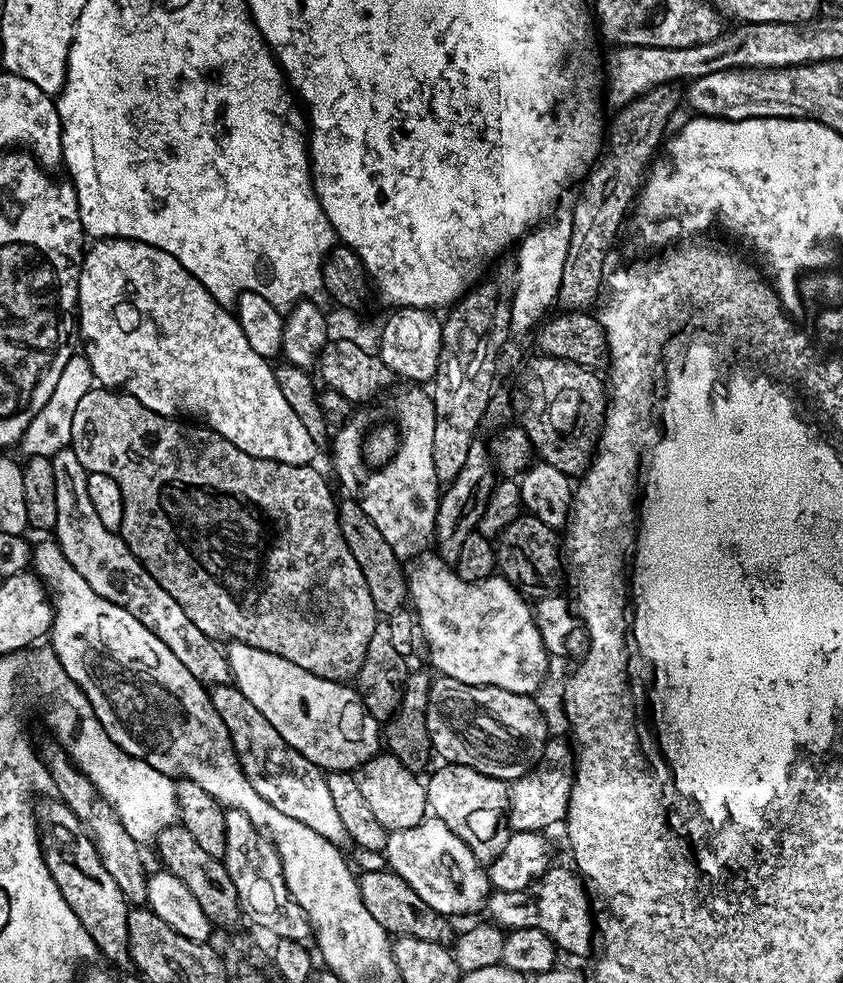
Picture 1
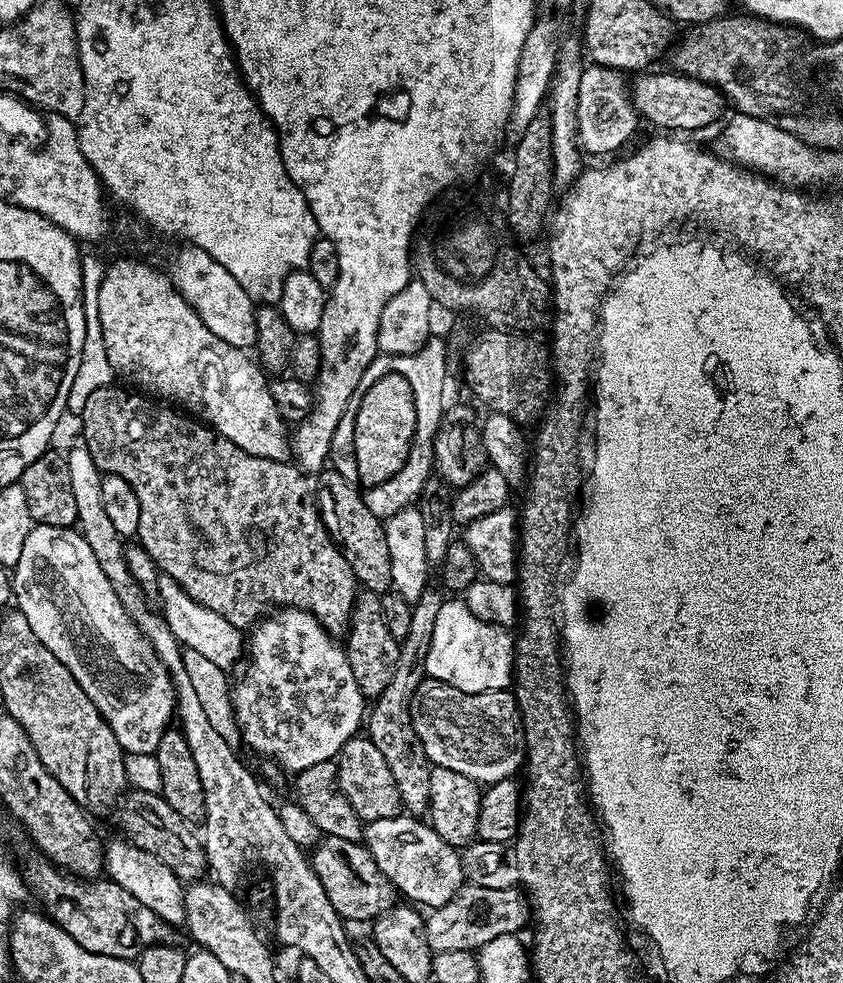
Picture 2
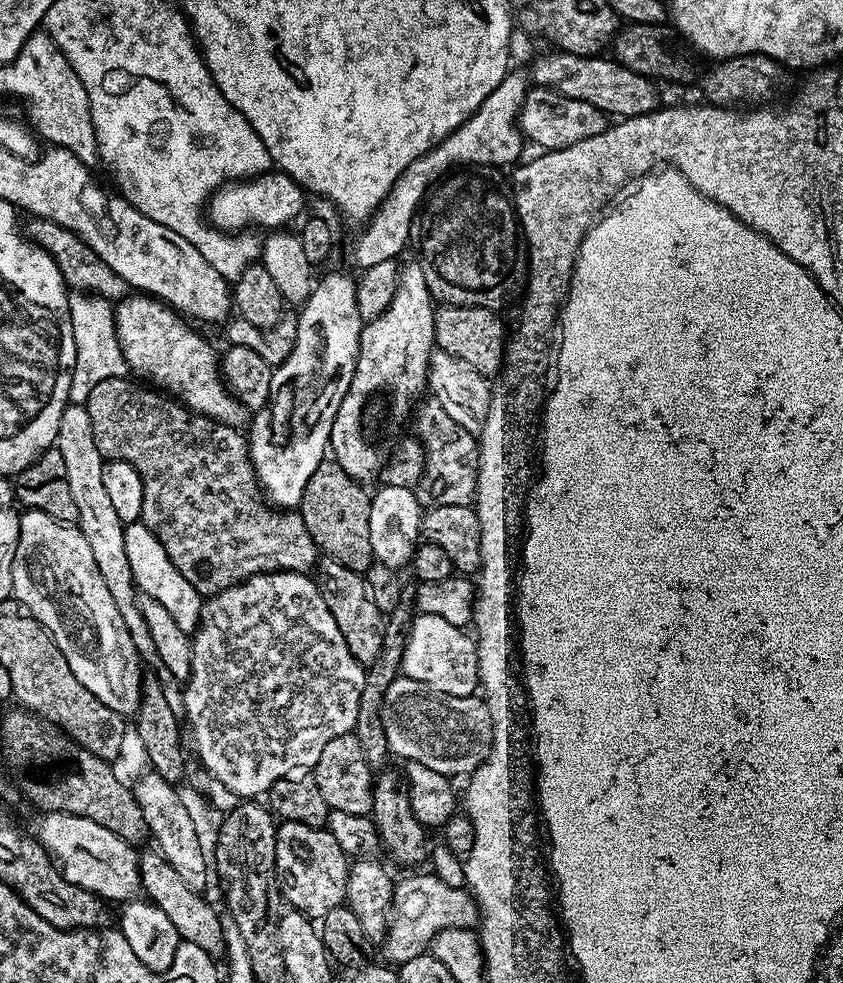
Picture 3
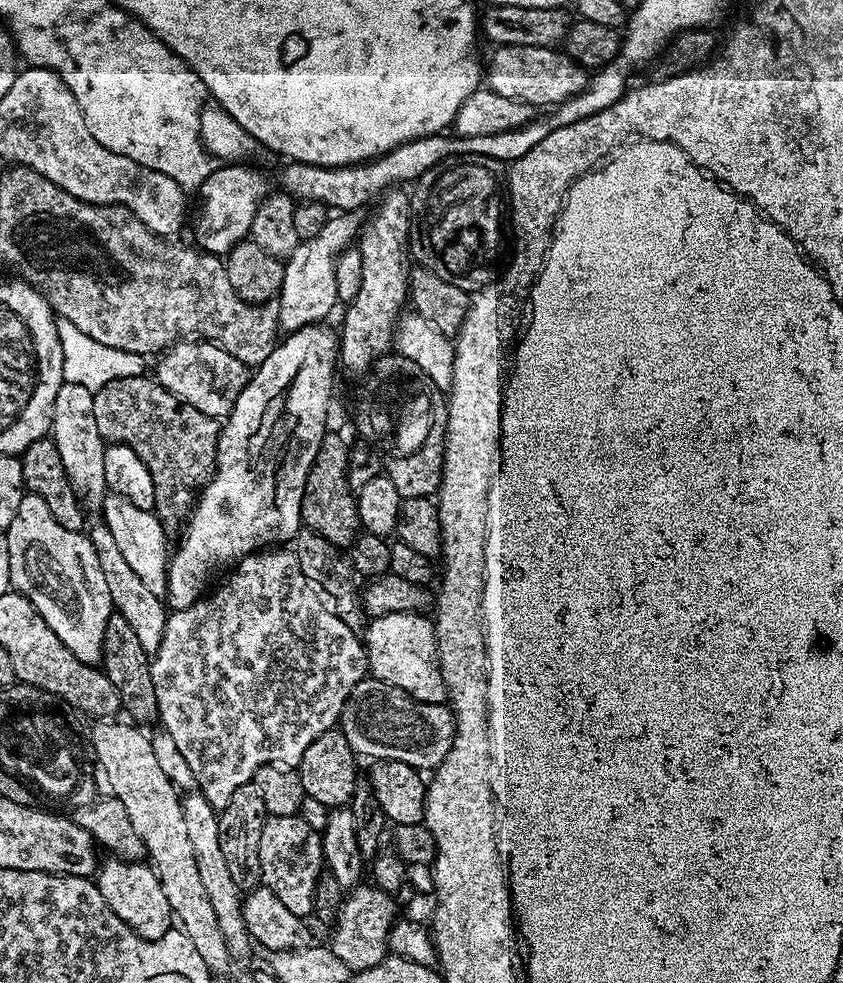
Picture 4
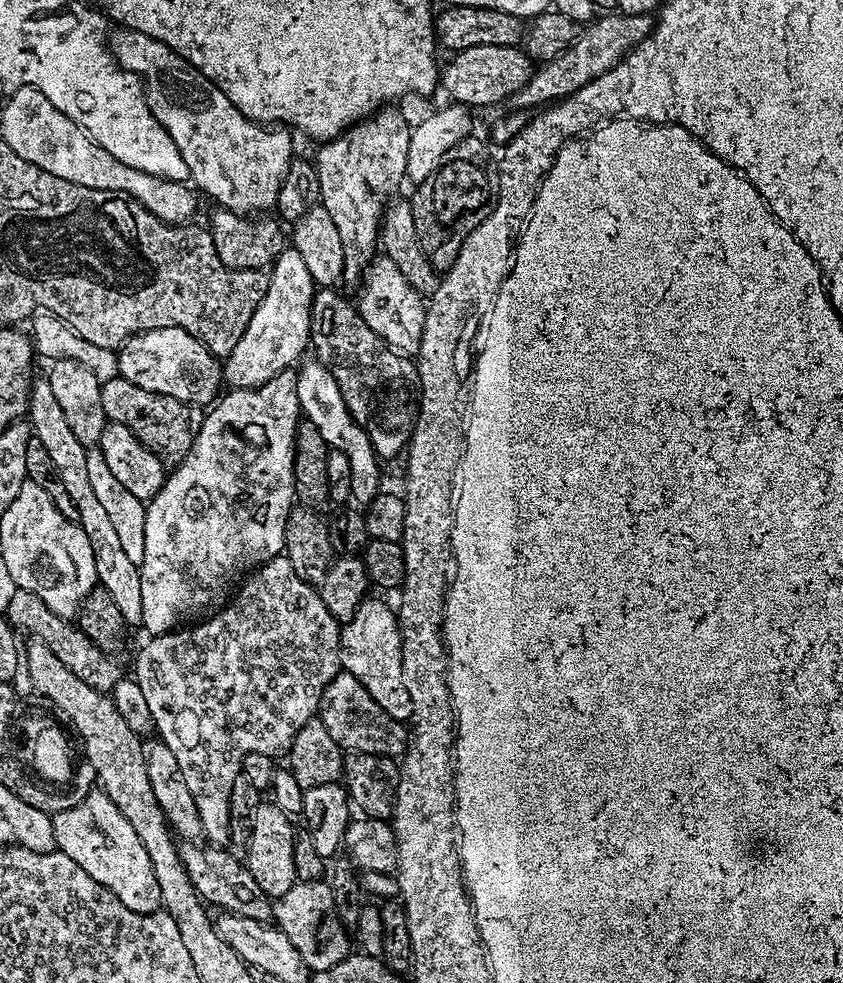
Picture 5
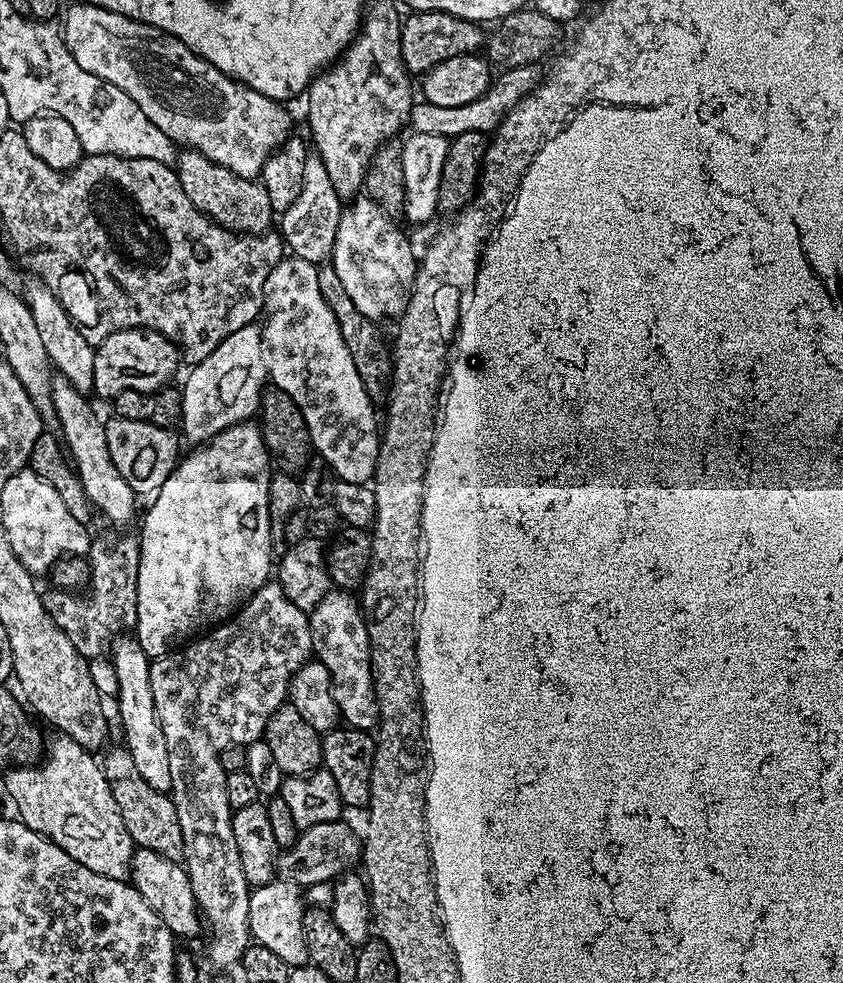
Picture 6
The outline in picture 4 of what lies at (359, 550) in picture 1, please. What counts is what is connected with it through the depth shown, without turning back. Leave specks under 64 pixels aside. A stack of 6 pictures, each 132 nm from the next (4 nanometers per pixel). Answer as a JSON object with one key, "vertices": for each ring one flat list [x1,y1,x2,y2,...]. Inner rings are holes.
{"vertices":[[330,430,325,433,322,445,307,475,300,503,300,521,311,532,322,534,336,548,344,550,351,547,361,531,361,509,354,492,348,483,347,469,350,446,338,434]]}

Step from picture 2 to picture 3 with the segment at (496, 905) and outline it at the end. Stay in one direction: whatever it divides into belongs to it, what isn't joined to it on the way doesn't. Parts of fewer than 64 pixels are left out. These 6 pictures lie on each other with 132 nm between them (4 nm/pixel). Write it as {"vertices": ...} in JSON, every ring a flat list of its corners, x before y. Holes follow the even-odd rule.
{"vertices":[[433,872,418,873,399,881,394,890,396,909,382,947,386,960,396,966,425,955,442,930,473,929,481,919,479,904,465,887,448,885]]}

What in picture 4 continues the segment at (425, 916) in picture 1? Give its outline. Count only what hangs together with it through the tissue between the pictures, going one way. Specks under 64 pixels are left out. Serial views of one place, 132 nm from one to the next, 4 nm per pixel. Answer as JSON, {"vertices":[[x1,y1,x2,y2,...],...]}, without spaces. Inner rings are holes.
{"vertices":[[299,815,268,816,262,827,262,846,260,847,260,878,263,887,276,895,278,902,302,918,313,915,315,906,315,887,319,876,325,871,322,836,312,829]]}

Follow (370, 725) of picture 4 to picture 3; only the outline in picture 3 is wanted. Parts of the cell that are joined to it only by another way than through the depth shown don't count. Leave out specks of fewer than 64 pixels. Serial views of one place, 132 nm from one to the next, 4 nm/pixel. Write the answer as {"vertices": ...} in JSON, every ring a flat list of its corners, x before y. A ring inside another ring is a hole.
{"vertices":[[400,674,384,694,381,708,381,722,391,755,395,754,403,761,419,762,430,770,435,770,449,778,456,774,469,775,475,772,488,759,494,746,496,726,494,714,489,710,486,700,477,695,448,695,434,690,428,683,418,682,406,675]]}

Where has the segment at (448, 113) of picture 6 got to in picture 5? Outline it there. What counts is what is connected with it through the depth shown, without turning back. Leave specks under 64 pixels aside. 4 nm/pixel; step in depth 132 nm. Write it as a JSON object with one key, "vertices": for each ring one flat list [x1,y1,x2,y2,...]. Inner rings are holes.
{"vertices":[[610,12,595,19,579,36,571,48,560,56,543,63,522,90,515,91,509,105,517,111,532,110,532,107,552,104,571,97,592,80,616,68,617,65,642,41,651,35,656,22,652,16,626,16,621,12]]}

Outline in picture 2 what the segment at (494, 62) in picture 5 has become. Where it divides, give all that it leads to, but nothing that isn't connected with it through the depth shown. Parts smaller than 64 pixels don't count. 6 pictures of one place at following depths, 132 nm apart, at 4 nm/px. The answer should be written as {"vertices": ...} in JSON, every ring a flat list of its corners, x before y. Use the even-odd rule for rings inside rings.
{"vertices":[[644,70,631,81,630,93,633,106,640,118,649,120,656,127,656,130,667,130,672,134,692,134,699,128,708,128,726,109,726,97,724,93,719,92,713,84,707,84,701,80,696,80,693,76,681,76,675,70,668,72,652,72,656,70]]}

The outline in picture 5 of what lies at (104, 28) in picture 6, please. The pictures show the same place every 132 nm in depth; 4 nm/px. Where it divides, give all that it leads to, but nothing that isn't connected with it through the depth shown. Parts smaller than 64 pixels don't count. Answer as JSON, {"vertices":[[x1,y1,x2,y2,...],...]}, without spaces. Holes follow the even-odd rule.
{"vertices":[[120,30,114,36,114,55,121,68,142,77,152,116,178,146,189,177,196,179,195,187,201,193,213,196,221,209,230,212,264,214,267,208,276,208,278,194,285,187,284,175,292,164,291,131,246,118,213,80,207,80,192,63,160,40]]}

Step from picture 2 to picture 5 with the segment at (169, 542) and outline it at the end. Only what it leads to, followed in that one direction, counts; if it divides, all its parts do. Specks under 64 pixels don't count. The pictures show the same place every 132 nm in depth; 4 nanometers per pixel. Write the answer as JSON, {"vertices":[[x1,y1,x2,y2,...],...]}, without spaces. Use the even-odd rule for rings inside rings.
{"vertices":[[119,374,101,383,100,393,105,417,113,424,126,426,152,453,172,466,179,464,194,446,200,425,204,422,205,413,197,405,151,393,150,390,132,385]]}

